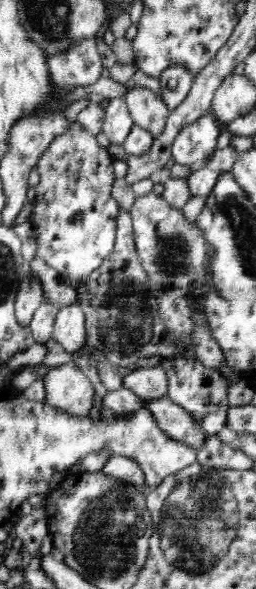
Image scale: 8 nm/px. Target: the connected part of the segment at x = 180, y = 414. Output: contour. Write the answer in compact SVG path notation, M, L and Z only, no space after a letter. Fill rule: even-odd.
M168 397L153 399L146 403L157 426L176 442L182 442L196 451L208 439L208 435L193 414L173 403Z

